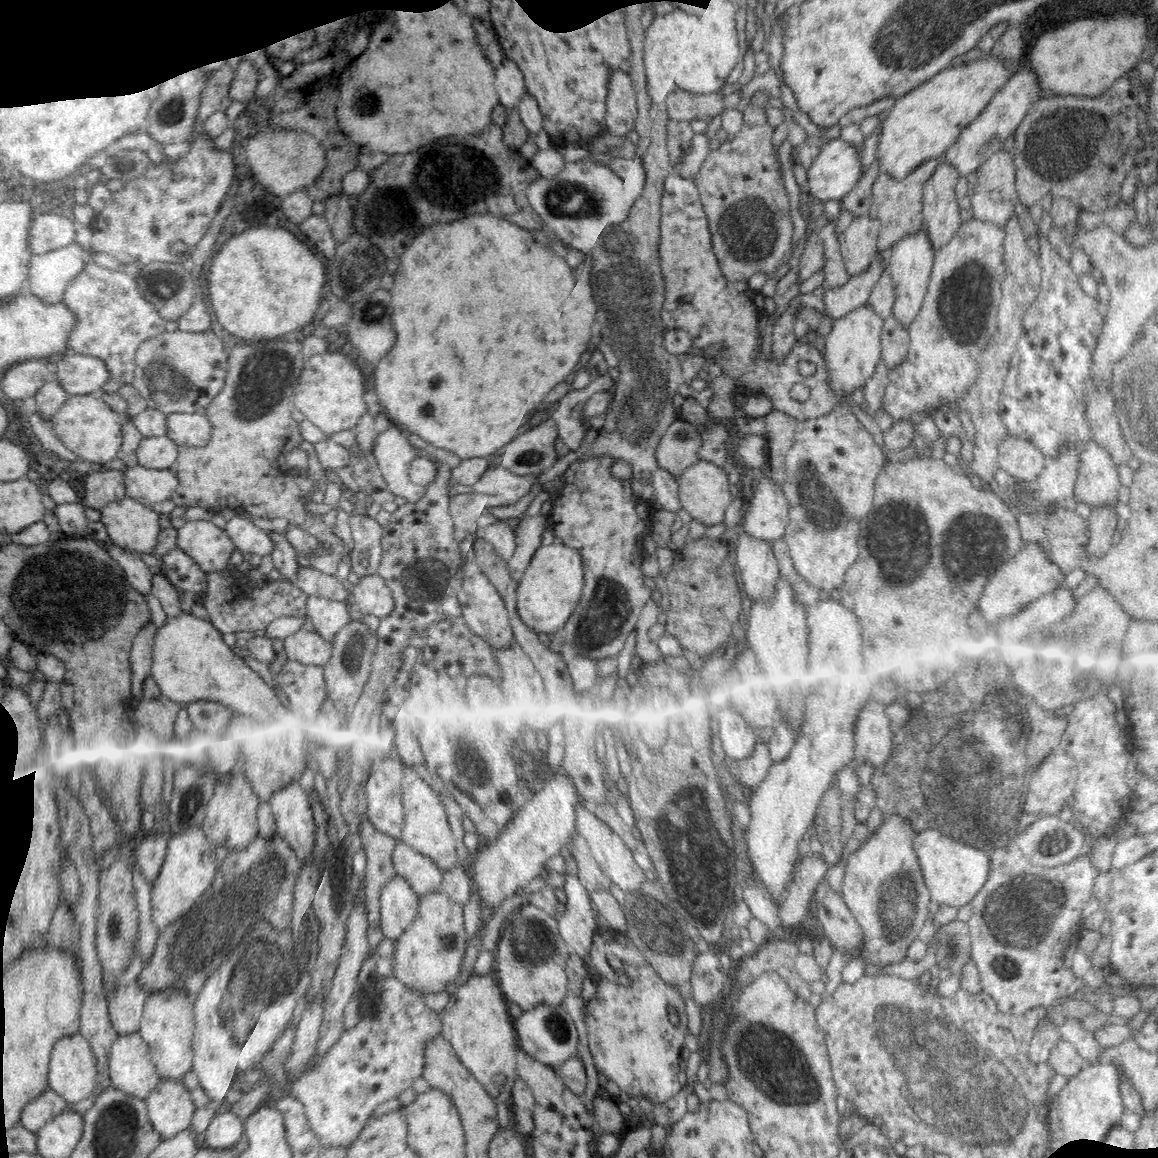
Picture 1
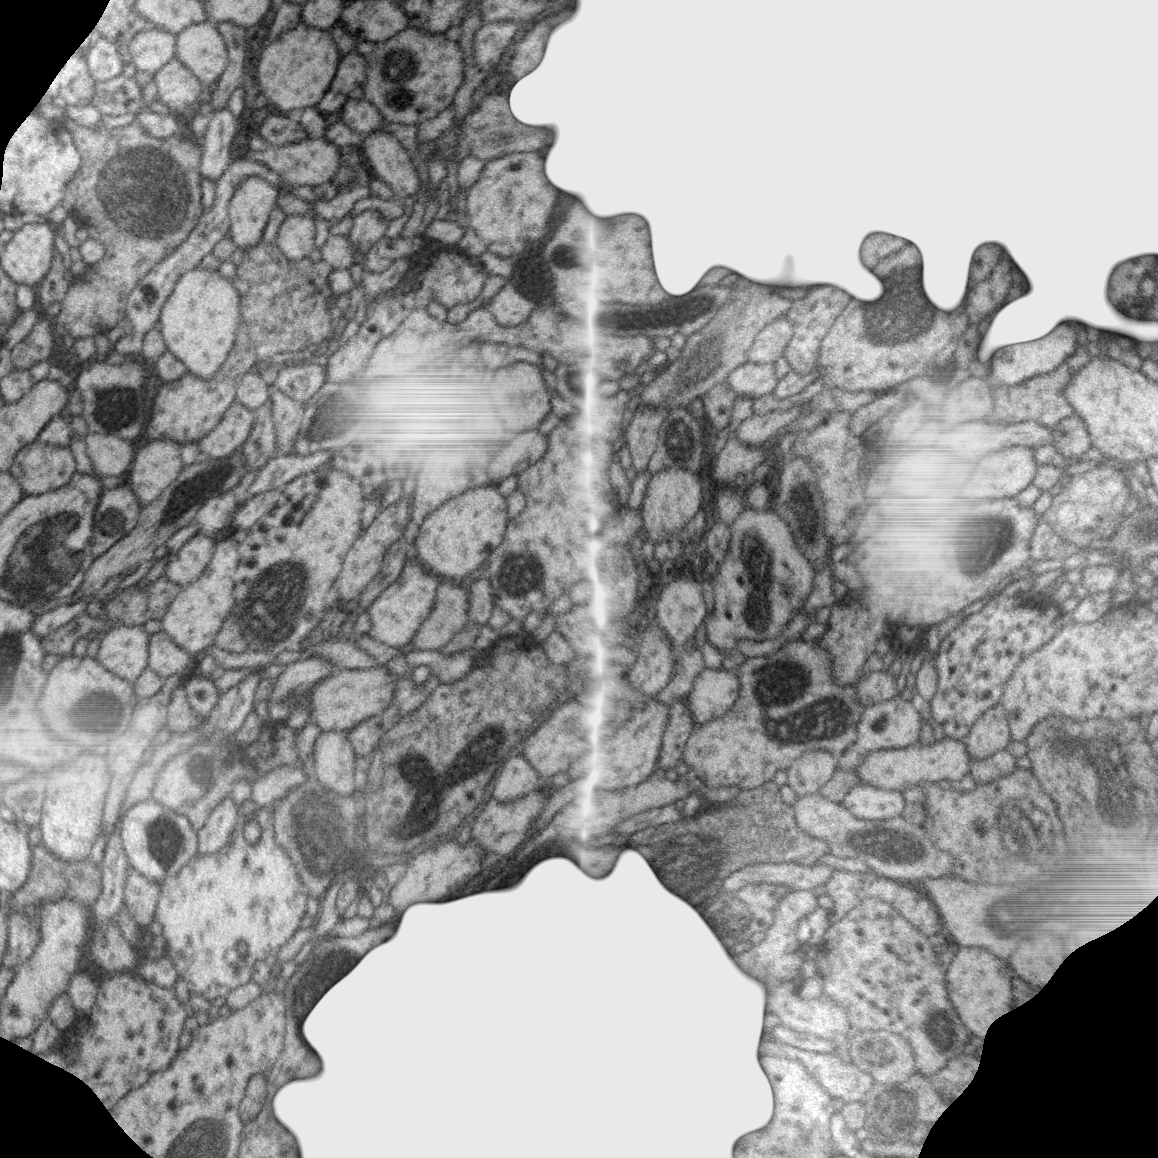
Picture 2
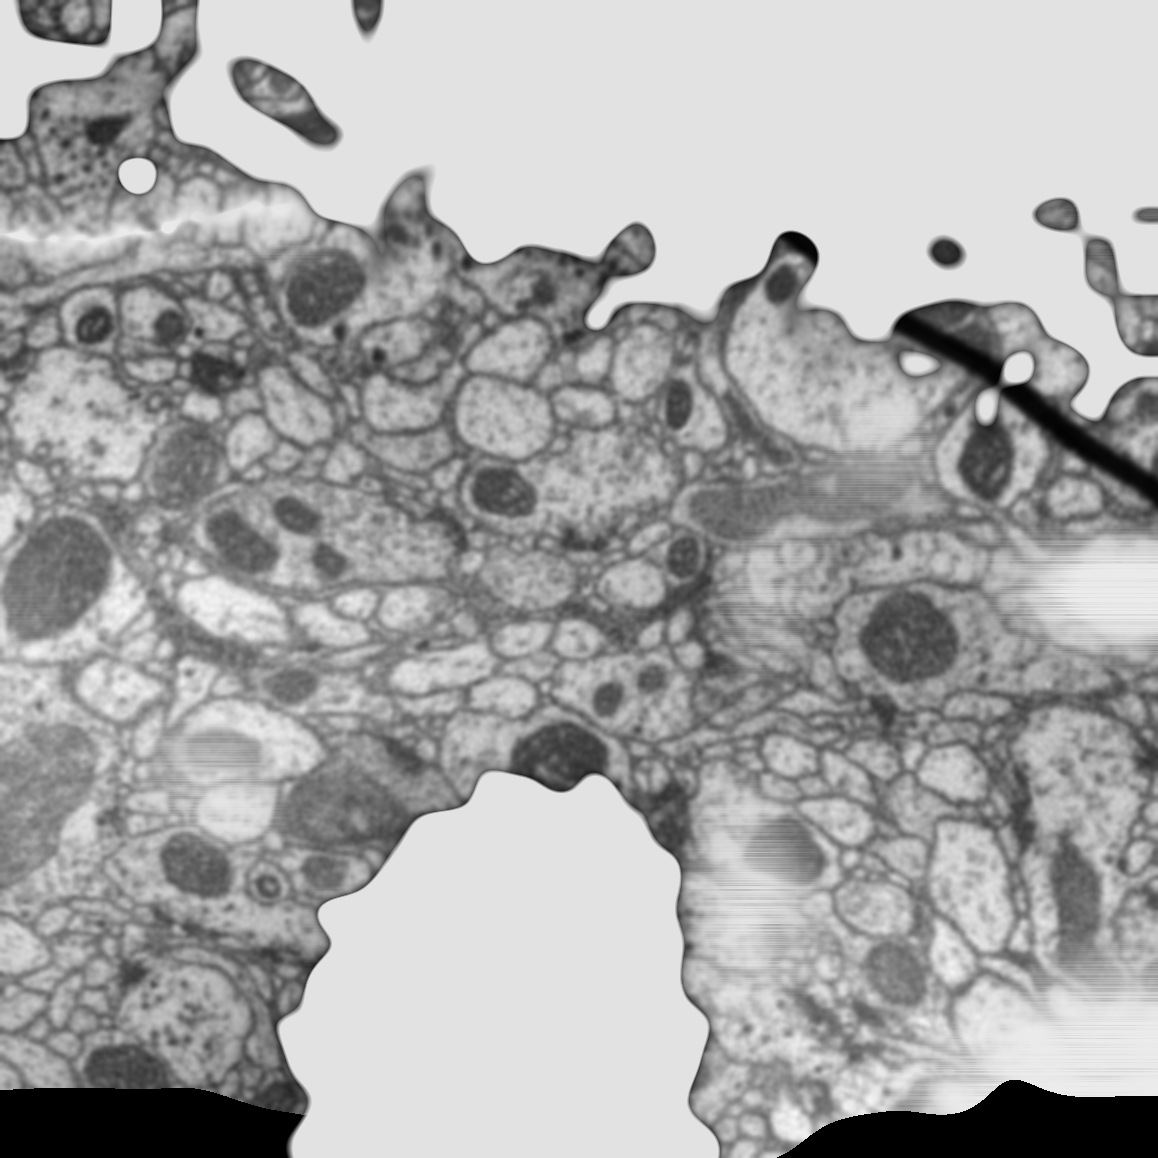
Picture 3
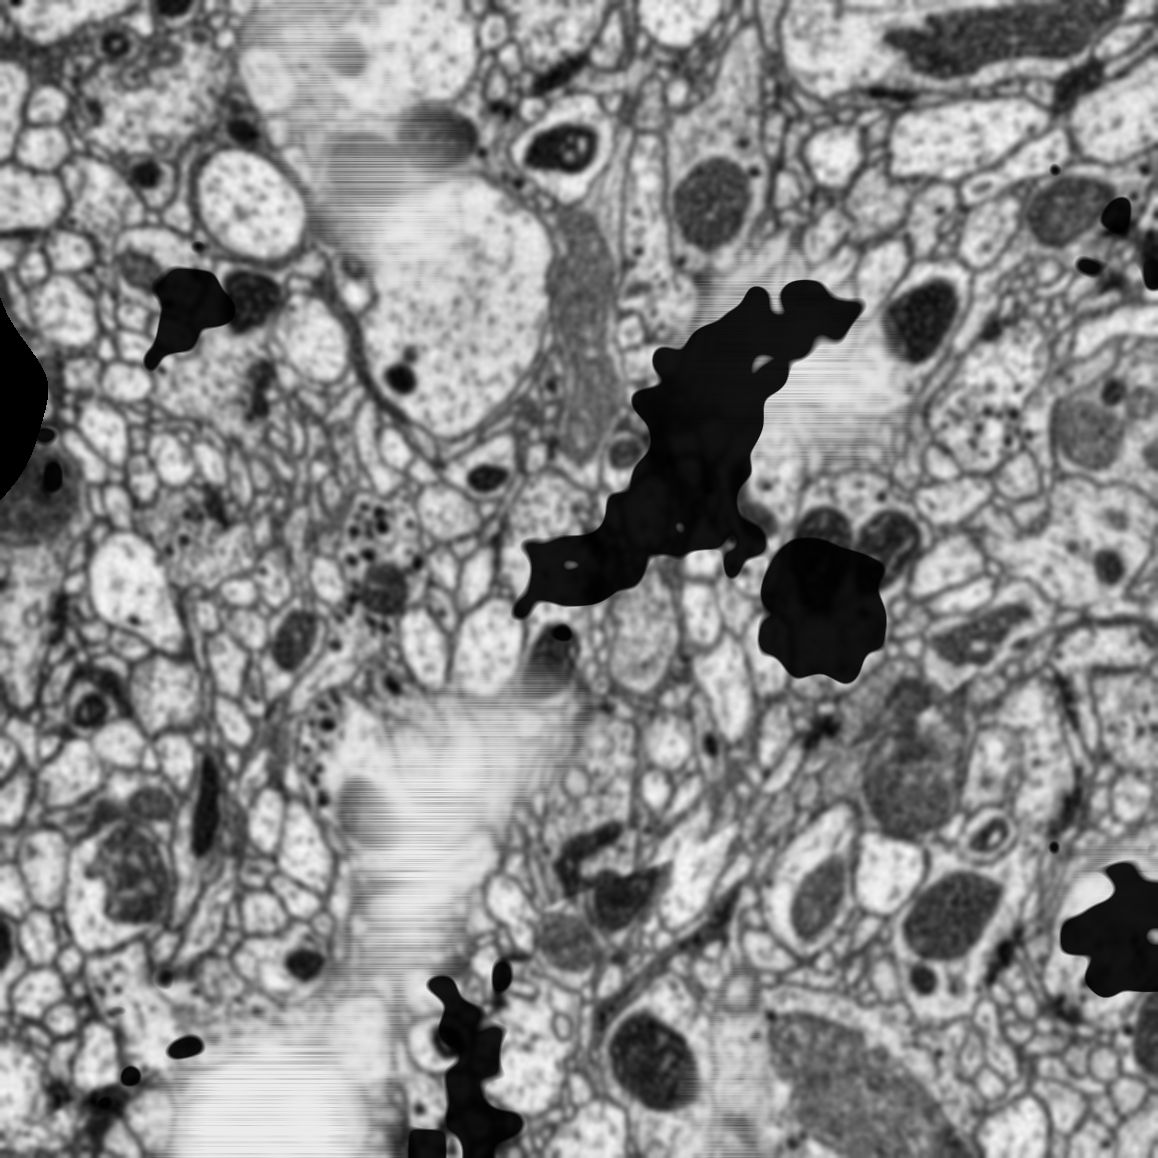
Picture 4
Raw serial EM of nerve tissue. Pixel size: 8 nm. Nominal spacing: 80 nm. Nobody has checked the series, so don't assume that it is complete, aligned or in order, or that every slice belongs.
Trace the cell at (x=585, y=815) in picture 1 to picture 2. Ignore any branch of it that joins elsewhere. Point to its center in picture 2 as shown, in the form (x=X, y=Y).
(x=335, y=767)

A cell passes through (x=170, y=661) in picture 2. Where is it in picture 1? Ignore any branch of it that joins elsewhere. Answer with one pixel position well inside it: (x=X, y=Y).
(x=424, y=876)

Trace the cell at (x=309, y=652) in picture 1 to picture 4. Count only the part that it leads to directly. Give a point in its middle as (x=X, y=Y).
(x=251, y=630)

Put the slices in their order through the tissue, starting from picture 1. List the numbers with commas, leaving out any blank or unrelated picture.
1, 4, 3, 2

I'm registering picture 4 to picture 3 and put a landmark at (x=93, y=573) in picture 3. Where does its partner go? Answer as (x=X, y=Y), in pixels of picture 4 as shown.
(x=650, y=1019)

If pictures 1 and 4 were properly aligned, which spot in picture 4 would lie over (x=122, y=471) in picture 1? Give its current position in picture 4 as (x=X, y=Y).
(x=93, y=360)

